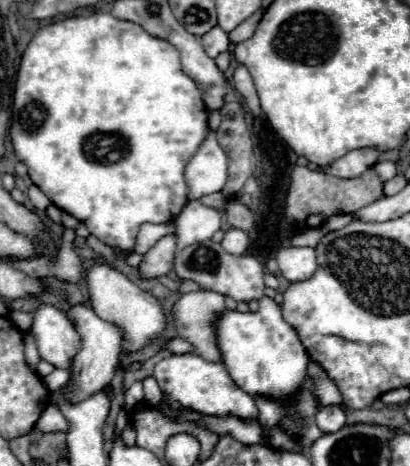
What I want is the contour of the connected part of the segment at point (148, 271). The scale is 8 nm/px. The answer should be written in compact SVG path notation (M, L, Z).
M175 234L161 238L161 240L143 256L143 262L137 266L137 274L139 274L143 280L151 280L151 278L157 278L157 276L165 276L165 274L171 270L175 246L177 246Z

